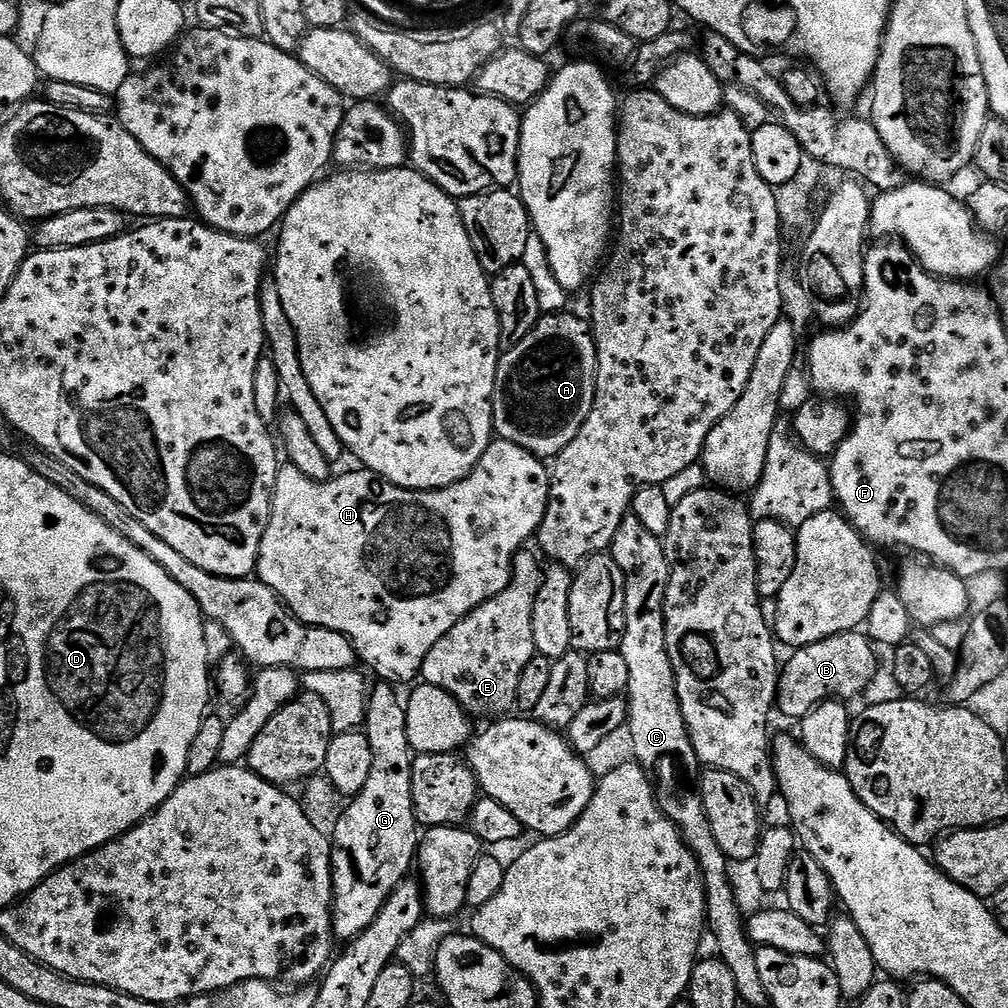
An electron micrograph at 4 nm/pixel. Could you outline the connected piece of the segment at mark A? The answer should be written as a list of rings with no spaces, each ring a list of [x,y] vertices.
[[[544,314],[534,326],[534,330],[530,330],[530,334],[526,334],[526,338],[522,338],[522,342],[518,342],[518,346],[507,349],[500,357],[500,365],[496,371],[496,385],[492,395],[492,427],[499,439],[514,442],[514,446],[522,446],[522,450],[530,450],[530,454],[535,456],[554,458],[559,452],[566,450],[566,446],[570,446],[570,442],[574,442],[574,434],[578,434],[578,430],[582,430],[582,426],[594,406],[595,397],[596,339],[592,336],[589,321],[587,319],[579,320],[576,316],[548,316],[548,314]]]

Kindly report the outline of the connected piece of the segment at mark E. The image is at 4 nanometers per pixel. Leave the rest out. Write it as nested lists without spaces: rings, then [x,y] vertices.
[[[521,550],[512,559],[512,577],[506,590],[466,614],[466,618],[462,618],[462,622],[458,622],[458,626],[441,638],[430,654],[426,654],[423,683],[446,690],[446,694],[454,697],[469,717],[507,717],[516,706],[522,670],[536,657],[534,598],[538,598],[545,569],[540,568],[541,557],[535,551],[528,551]]]

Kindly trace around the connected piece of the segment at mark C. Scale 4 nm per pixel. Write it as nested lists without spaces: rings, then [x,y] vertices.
[[[629,514],[625,516],[622,526],[618,526],[618,534],[614,534],[610,555],[614,562],[618,562],[618,570],[622,570],[624,575],[624,631],[618,636],[618,651],[622,658],[626,658],[626,667],[630,669],[626,726],[633,738],[632,756],[646,774],[662,814],[678,829],[684,844],[698,862],[704,884],[705,923],[709,935],[712,934],[716,940],[717,957],[731,970],[740,1000],[752,1006],[765,1005],[767,996],[758,976],[755,947],[748,939],[744,916],[740,914],[734,888],[728,878],[730,862],[722,854],[702,806],[698,787],[698,773],[702,765],[682,718],[674,670],[666,650],[664,599],[668,563],[663,539],[650,534],[650,530],[646,530],[636,516]]]

